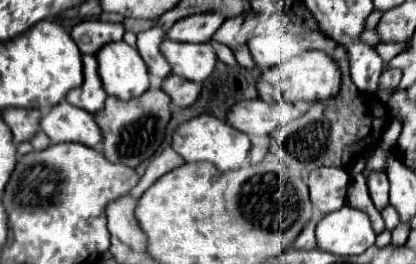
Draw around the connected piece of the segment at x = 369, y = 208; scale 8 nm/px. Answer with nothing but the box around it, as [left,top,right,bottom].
[348,175,384,233]

